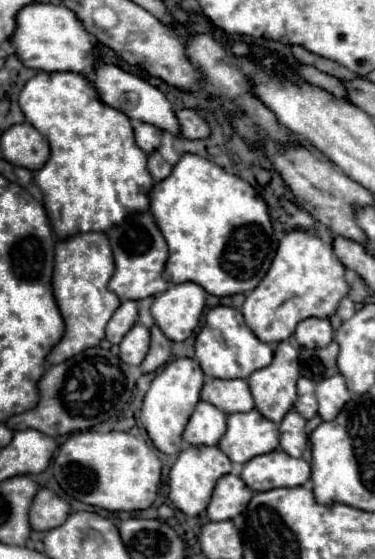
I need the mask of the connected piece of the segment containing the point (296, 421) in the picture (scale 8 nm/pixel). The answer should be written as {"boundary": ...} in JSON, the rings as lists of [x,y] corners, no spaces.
{"boundary":[[[289,411],[279,425],[281,431],[281,449],[291,457],[301,457],[307,447],[307,433],[305,433],[305,419],[297,411]]]}

